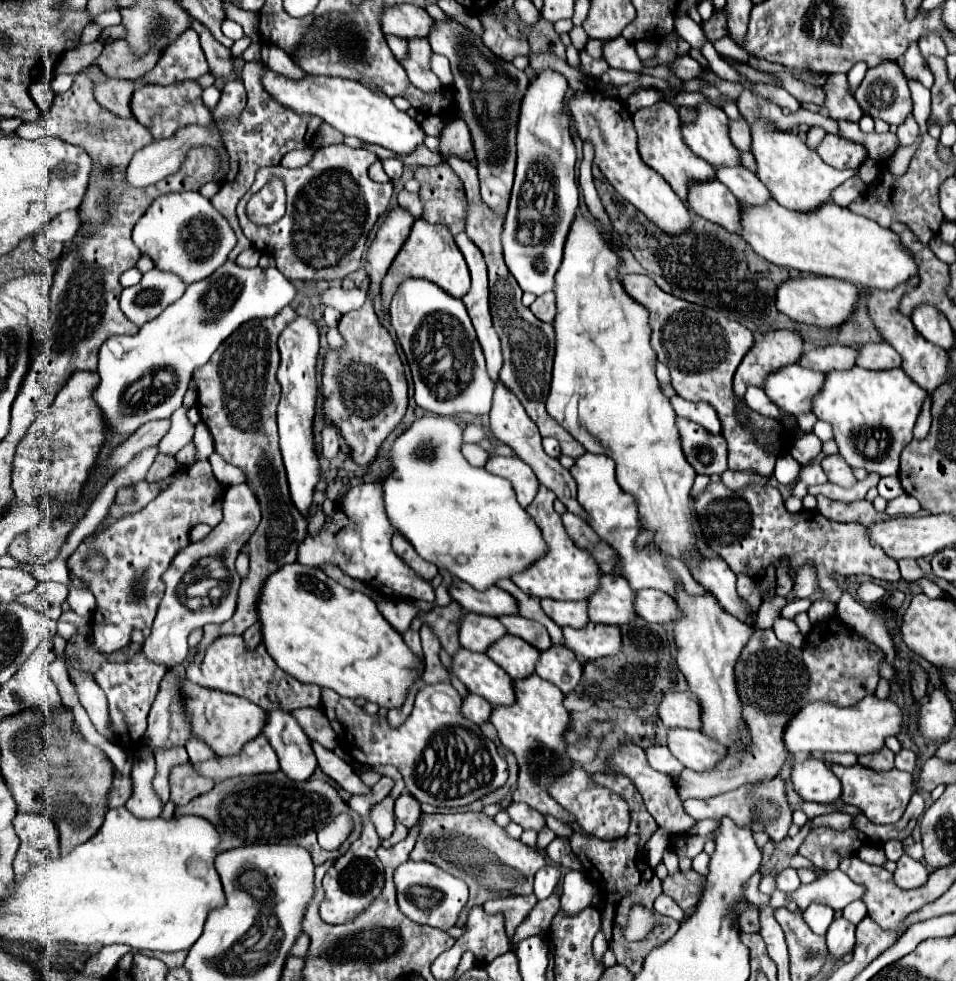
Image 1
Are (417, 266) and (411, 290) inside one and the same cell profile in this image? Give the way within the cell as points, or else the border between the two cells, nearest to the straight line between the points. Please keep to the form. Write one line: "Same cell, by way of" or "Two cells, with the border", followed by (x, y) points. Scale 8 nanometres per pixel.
Two cells, with the border (389, 315), (393, 296), (397, 293), (399, 286), (410, 279), (420, 278), (428, 280), (440, 286), (441, 290), (444, 290), (450, 297), (461, 299)

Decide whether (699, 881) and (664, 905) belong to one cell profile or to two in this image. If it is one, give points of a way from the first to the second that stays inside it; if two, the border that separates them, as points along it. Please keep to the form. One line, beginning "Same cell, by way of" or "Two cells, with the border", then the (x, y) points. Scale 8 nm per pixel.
Two cells, with the border (663, 893), (673, 898), (673, 900), (675, 900), (675, 902), (677, 902), (677, 904), (684, 911), (686, 911)

